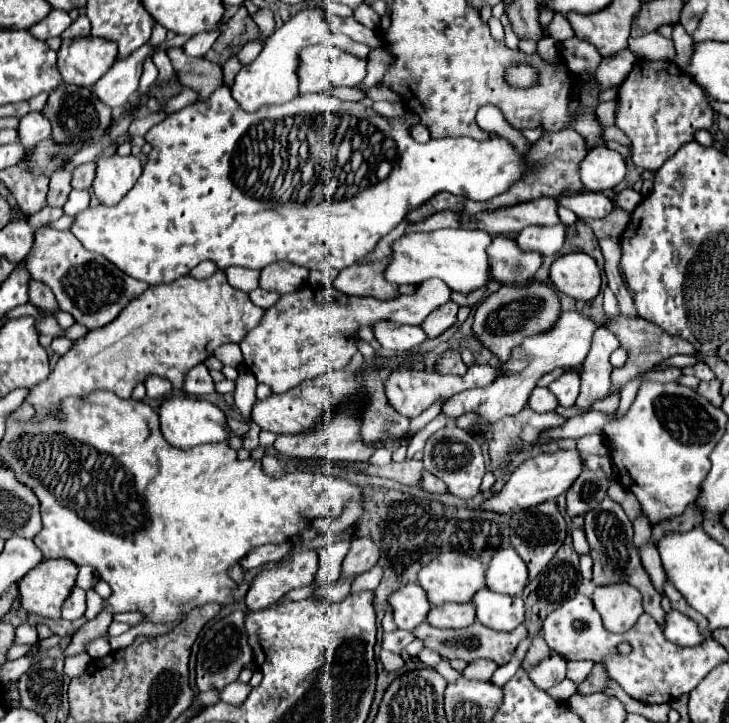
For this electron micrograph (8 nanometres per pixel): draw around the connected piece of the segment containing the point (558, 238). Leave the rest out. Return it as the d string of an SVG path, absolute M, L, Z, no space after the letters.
M557 223L557 225L535 225L535 227L527 227L525 231L521 231L517 235L517 243L521 245L521 249L533 249L547 255L555 255L565 241L565 225Z

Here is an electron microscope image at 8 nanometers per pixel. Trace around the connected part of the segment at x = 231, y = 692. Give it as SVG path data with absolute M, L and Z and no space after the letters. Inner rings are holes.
M233 681L231 685L227 685L223 691L221 691L221 701L225 703L231 703L231 705L243 705L247 695L249 695L251 687L247 683L241 683L241 681Z

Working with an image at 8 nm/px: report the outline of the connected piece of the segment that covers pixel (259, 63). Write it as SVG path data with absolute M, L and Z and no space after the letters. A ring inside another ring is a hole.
M307 7L299 11L291 21L287 21L279 31L275 31L265 43L259 57L249 65L243 67L233 83L231 95L245 111L257 111L259 105L279 105L299 95L299 79L297 79L297 67L299 67L299 53L303 47L323 43L329 35L329 25L325 21L325 9L323 7Z

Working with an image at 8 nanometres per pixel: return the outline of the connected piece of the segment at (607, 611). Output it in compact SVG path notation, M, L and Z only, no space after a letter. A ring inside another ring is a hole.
M629 583L601 585L593 593L595 609L601 613L607 631L623 633L633 627L635 619L643 613L641 593Z

